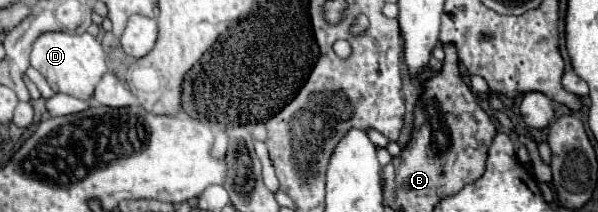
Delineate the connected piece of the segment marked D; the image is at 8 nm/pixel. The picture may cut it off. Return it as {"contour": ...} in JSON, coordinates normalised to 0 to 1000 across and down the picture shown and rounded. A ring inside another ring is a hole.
{"contour":[[[82,146],[65,165],[52,241],[52,316],[59,316],[92,439],[109,439],[129,467],[152,467],[156,420],[179,335],[179,259],[172,212],[149,156]]]}

